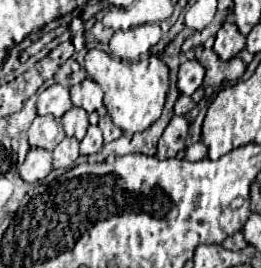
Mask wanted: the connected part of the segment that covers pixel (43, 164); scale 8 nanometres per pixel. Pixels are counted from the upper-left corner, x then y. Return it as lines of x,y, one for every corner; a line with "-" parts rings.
30,147
24,165
20,167
20,177
28,183
42,181
52,171
52,153
40,151
38,147

